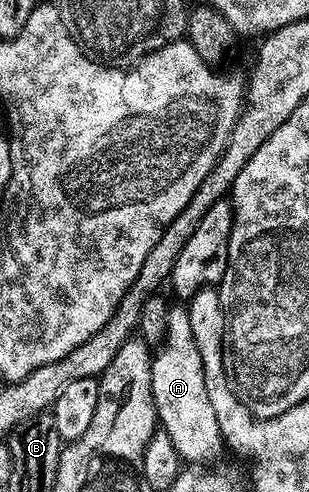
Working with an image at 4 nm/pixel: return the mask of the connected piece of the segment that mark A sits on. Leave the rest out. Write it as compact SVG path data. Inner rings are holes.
M170 306L169 332L160 348L153 355L151 387L157 410L160 430L171 437L182 460L189 465L209 465L223 452L223 440L219 433L219 420L207 397L207 385L203 385L203 357L199 357L199 345L195 345L195 333L191 333L189 313L184 306Z

